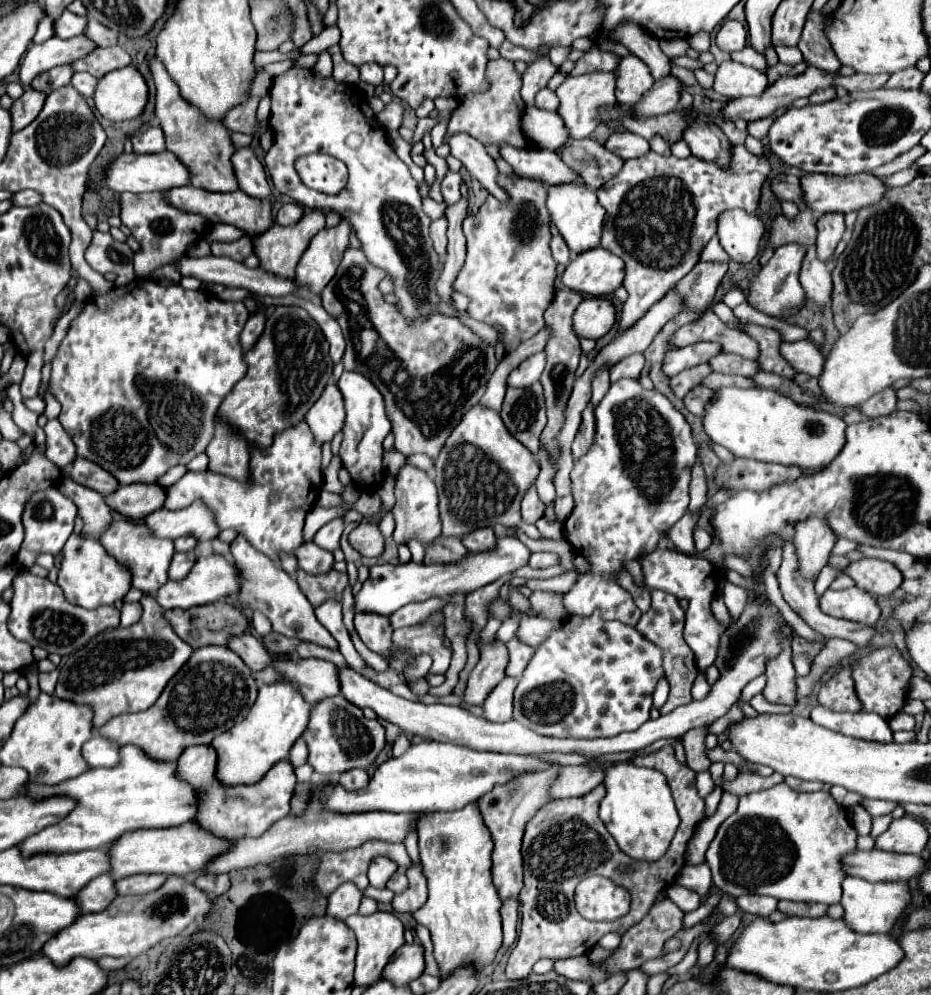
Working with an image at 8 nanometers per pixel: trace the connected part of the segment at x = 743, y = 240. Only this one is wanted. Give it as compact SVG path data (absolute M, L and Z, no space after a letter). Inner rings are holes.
M727 210L719 214L717 238L723 250L735 262L749 262L759 254L759 242L765 236L765 224L743 210Z

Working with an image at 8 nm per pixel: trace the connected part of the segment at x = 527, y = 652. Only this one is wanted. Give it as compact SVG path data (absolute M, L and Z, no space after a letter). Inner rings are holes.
M513 638L507 642L507 650L509 650L509 664L507 664L505 674L519 678L527 666L527 662L533 658L535 648L527 646L525 642L519 642L519 638Z

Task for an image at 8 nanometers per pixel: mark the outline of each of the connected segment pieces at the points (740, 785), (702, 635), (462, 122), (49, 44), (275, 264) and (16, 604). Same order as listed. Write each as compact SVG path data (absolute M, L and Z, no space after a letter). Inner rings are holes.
M739 774L735 780L725 780L723 778L723 792L729 792L729 794L735 794L735 796L745 796L749 792L755 792L755 790L763 790L763 788L769 788L771 784L779 784L783 782L783 776L781 774L773 774L769 778L763 778L759 774Z
M661 548L647 554L641 560L641 566L643 566L645 582L651 590L659 588L659 590L671 592L677 598L687 598L689 600L689 606L685 611L683 636L687 646L695 654L697 670L705 672L709 666L715 664L717 650L719 650L719 638L725 632L723 624L717 618L713 618L713 612L711 612L711 600L713 600L711 594L715 594L715 590L717 590L717 580L715 580L713 566L703 558L693 558L693 556L683 554L679 550L661 550ZM711 574L713 574L713 588L711 588Z
M499 58L499 60L491 60L487 64L487 80L491 82L491 88L485 94L475 94L475 96L467 96L457 110L453 112L451 120L449 120L449 128L445 134L445 144L447 138L451 138L451 134L457 132L465 132L471 134L473 138L477 138L481 144L485 146L515 146L515 148L527 148L529 140L521 128L521 118L525 112L525 102L521 100L521 74L515 70L513 62Z
M57 36L49 38L47 42L43 44L33 44L21 64L19 64L19 78L21 78L21 84L23 86L29 86L31 80L41 74L41 72L47 72L55 66L63 66L63 64L71 64L75 62L77 58L89 54L91 50L95 48L95 44L85 38L85 36L75 36L71 40L61 40Z
M307 210L307 214L293 226L279 226L273 224L267 232L263 232L257 240L253 240L253 250L261 262L263 270L275 272L283 278L295 278L295 266L309 246L309 240L325 226L325 214L321 210Z
M21 570L13 582L13 598L9 602L11 616L9 616L9 632L31 646L41 646L47 652L57 652L59 656L73 654L85 642L89 642L95 634L117 628L119 626L119 610L115 606L99 606L95 610L83 610L75 604L69 604L63 598L63 590L49 582L47 578L33 576L27 570Z

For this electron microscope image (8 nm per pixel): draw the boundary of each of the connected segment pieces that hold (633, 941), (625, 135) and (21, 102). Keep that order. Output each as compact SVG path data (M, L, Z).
M663 898L663 900L657 900L651 910L647 912L647 916L635 924L633 928L629 928L625 932L625 936L621 938L621 944L619 948L613 950L611 956L599 960L599 962L591 962L595 968L601 968L601 970L607 970L609 974L617 974L617 972L627 972L627 970L633 970L633 968L639 968L641 964L645 964L647 960L653 960L653 958L661 958L667 954L665 950L665 942L675 936L675 932L683 926L683 916L685 912L681 908L677 908L669 898Z
M613 132L611 138L605 142L605 148L609 148L613 154L631 160L641 158L649 150L649 142L637 134L631 132Z
M27 88L23 92L21 98L17 98L11 106L11 118L13 118L13 132L25 128L31 120L35 120L35 116L41 112L43 104L45 104L47 94Z

